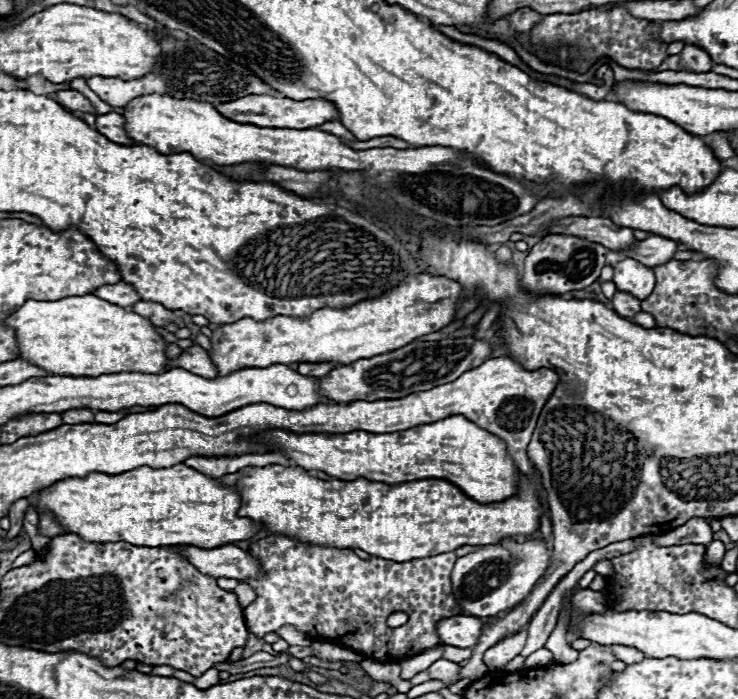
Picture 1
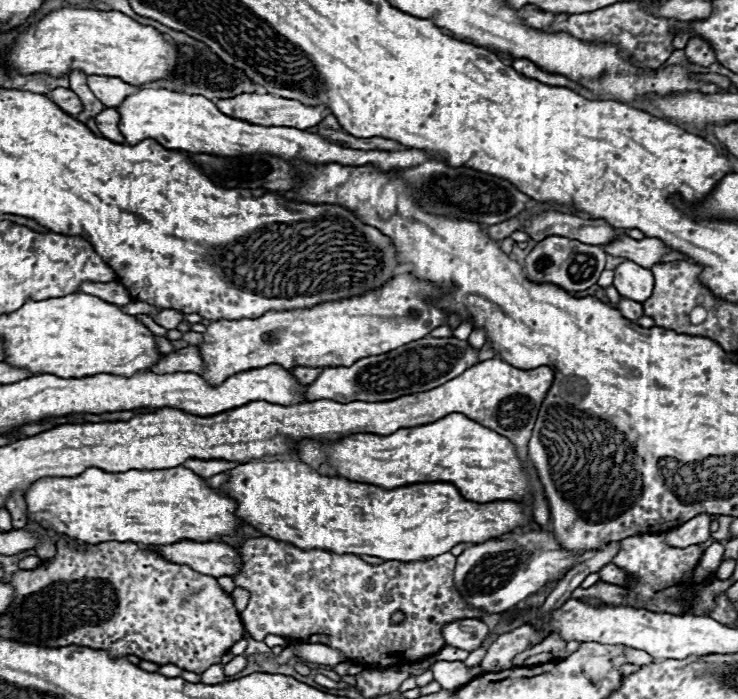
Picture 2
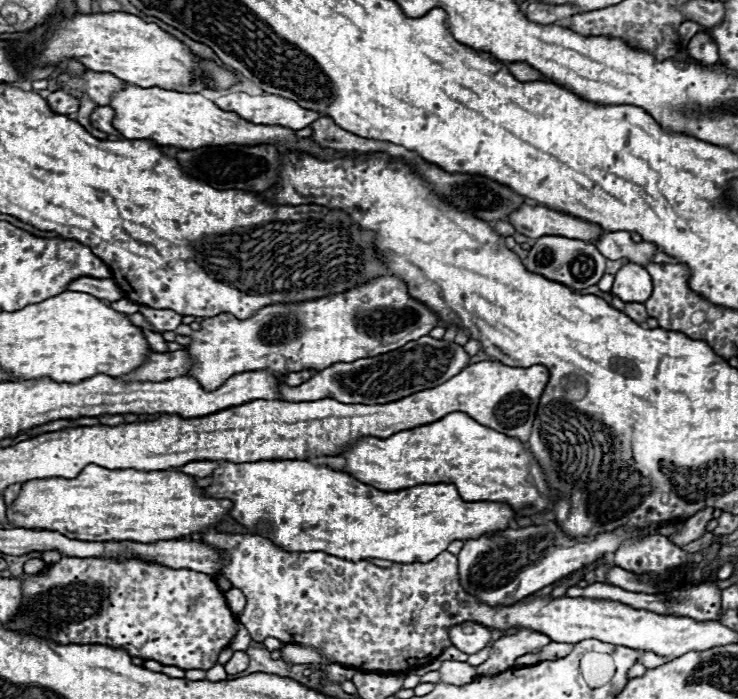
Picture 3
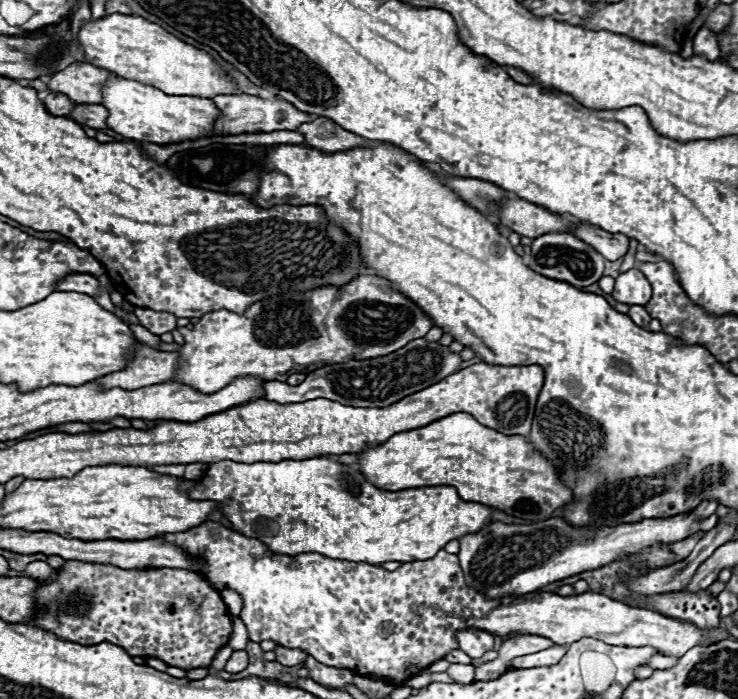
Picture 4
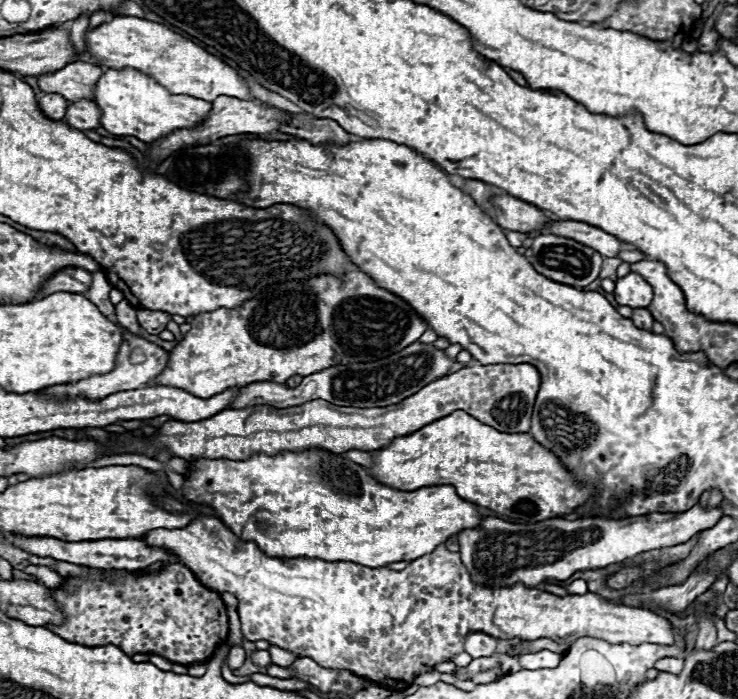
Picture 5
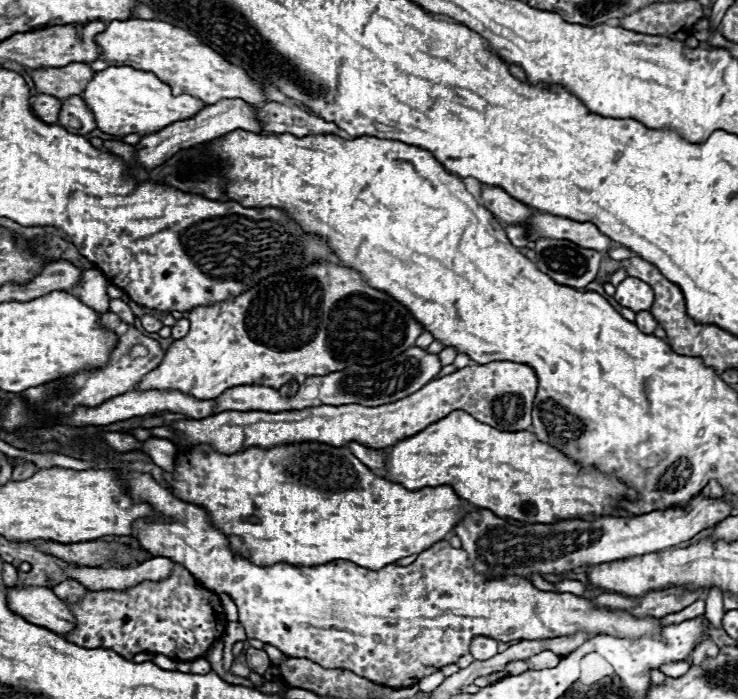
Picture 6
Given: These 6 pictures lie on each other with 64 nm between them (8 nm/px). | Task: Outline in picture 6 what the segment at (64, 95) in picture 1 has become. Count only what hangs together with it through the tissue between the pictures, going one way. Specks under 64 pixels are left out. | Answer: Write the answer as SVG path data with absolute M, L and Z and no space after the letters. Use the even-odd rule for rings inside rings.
M38 94L38 98L30 104L32 112L46 124L56 124L58 122L58 112L60 112L60 100L48 94Z

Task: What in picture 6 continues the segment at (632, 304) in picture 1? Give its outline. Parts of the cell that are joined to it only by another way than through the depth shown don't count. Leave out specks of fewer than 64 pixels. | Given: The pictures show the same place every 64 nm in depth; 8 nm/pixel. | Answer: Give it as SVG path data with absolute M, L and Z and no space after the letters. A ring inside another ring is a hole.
M638 312L636 314L636 326L644 332L644 334L652 334L658 328L658 322L654 320L654 316L650 312Z

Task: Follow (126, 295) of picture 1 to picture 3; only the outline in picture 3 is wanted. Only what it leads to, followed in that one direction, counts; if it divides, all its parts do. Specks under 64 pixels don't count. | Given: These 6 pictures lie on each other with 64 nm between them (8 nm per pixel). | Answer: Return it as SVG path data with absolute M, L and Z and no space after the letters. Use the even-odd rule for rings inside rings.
M82 276L82 278L76 278L68 284L68 290L72 292L84 292L84 294L92 294L100 300L110 300L110 302L116 302L122 296L120 288L114 284L112 278L106 278L106 280L98 280L98 278L88 278L88 276Z

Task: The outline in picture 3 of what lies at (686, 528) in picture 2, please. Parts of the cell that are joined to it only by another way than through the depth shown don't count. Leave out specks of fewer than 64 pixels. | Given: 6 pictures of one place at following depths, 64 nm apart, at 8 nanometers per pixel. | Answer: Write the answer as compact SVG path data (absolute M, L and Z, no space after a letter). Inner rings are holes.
M702 508L694 516L690 516L684 524L684 532L678 532L676 536L672 536L672 542L682 546L682 544L688 544L688 542L700 538L706 532L708 520L712 520L712 512L714 512L712 508Z

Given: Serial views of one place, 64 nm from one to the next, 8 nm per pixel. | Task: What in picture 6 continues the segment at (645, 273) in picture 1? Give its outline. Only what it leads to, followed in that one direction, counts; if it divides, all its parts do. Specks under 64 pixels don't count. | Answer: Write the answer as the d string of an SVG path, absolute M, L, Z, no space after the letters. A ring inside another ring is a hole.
M628 276L626 280L622 280L616 286L616 294L614 294L616 302L624 308L630 308L634 312L642 312L642 310L650 310L654 304L654 292L648 284L644 284L642 280L636 280L632 276Z

